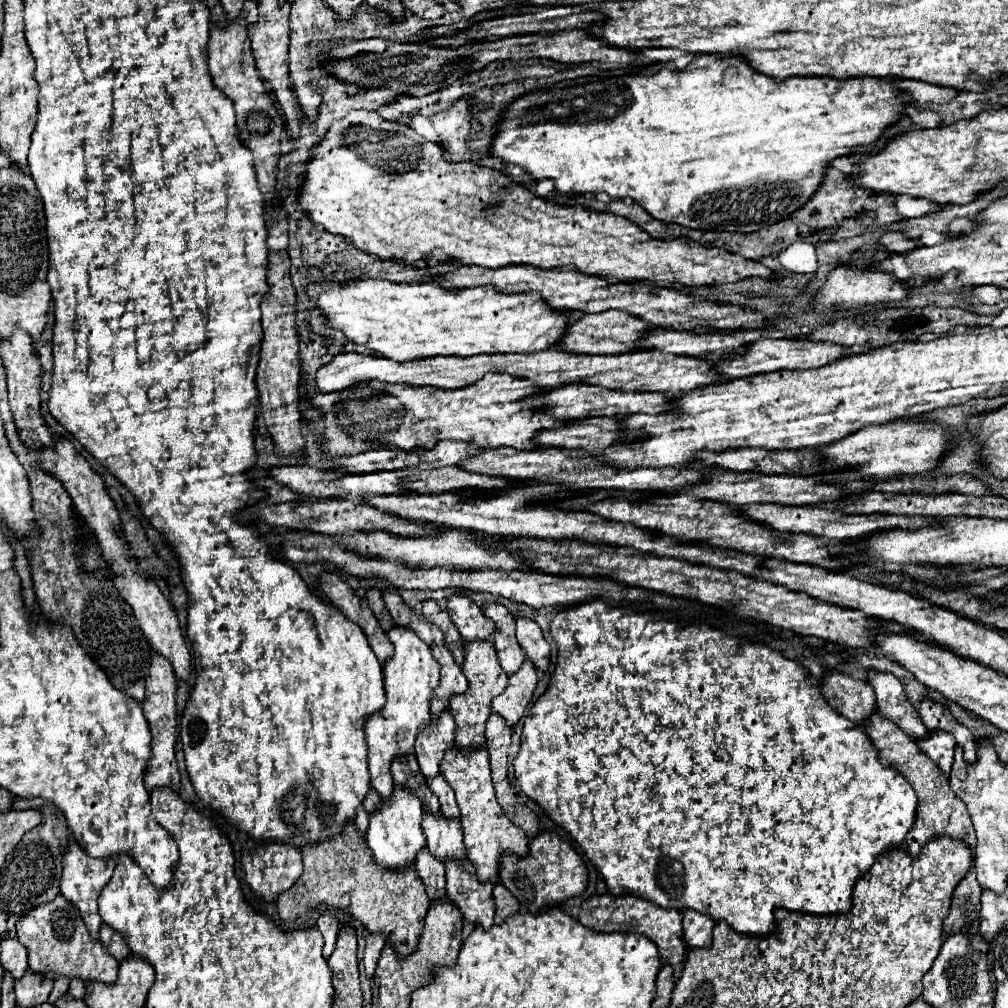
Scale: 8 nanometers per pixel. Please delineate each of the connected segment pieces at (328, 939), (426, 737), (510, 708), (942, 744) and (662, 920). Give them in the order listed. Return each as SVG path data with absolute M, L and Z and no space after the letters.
M323 914L319 920L317 920L317 928L319 932L323 934L323 940L325 940L325 946L323 946L323 954L329 958L333 948L335 948L335 940L337 940L337 934L339 934L339 922L333 914Z
M445 712L437 722L429 724L429 728L417 736L415 756L425 778L439 774L439 764L445 752L455 748L453 736L455 736L455 722L449 712Z
M525 660L521 670L509 676L505 692L493 698L491 702L493 712L503 716L509 726L515 726L521 720L527 704L531 702L535 686L537 686L537 670L529 660Z
M933 730L929 732L929 740L919 742L921 750L939 766L939 770L949 776L951 764L953 764L953 752L955 752L955 740L951 734Z
M603 894L603 896L593 896L583 902L579 922L595 932L637 932L645 934L649 940L653 940L659 948L659 960L669 964L673 968L673 980L681 976L685 956L689 952L685 940L683 940L683 928L681 928L681 914L673 908L661 908L649 900L643 900L639 896L613 896L613 894Z

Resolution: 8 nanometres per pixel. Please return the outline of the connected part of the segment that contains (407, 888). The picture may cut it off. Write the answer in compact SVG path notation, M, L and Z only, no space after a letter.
M353 822L335 838L309 844L301 852L305 870L301 878L277 900L277 912L283 922L305 920L313 908L331 906L359 920L371 934L383 934L399 958L407 958L417 950L431 900L427 898L415 868L389 872L373 864L371 852Z

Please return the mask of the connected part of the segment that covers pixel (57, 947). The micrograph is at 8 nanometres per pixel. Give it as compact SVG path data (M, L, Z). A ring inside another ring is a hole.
M57 896L53 902L41 904L23 916L17 922L17 940L27 948L31 972L45 976L51 974L53 980L59 976L67 976L69 980L77 978L83 982L99 980L103 984L115 984L117 980L117 960L107 954L99 940L89 936L79 910L63 896Z

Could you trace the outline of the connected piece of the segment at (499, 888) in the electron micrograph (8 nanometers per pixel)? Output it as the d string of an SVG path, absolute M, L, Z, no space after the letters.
M497 884L497 886L493 888L493 900L495 900L495 906L497 906L495 924L503 924L509 916L513 916L513 914L519 912L519 902L517 902L517 898L515 898L503 884Z

